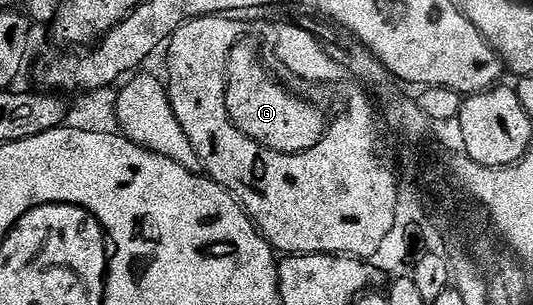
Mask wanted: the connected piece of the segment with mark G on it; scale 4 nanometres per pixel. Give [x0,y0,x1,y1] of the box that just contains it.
[225,41,327,154]

